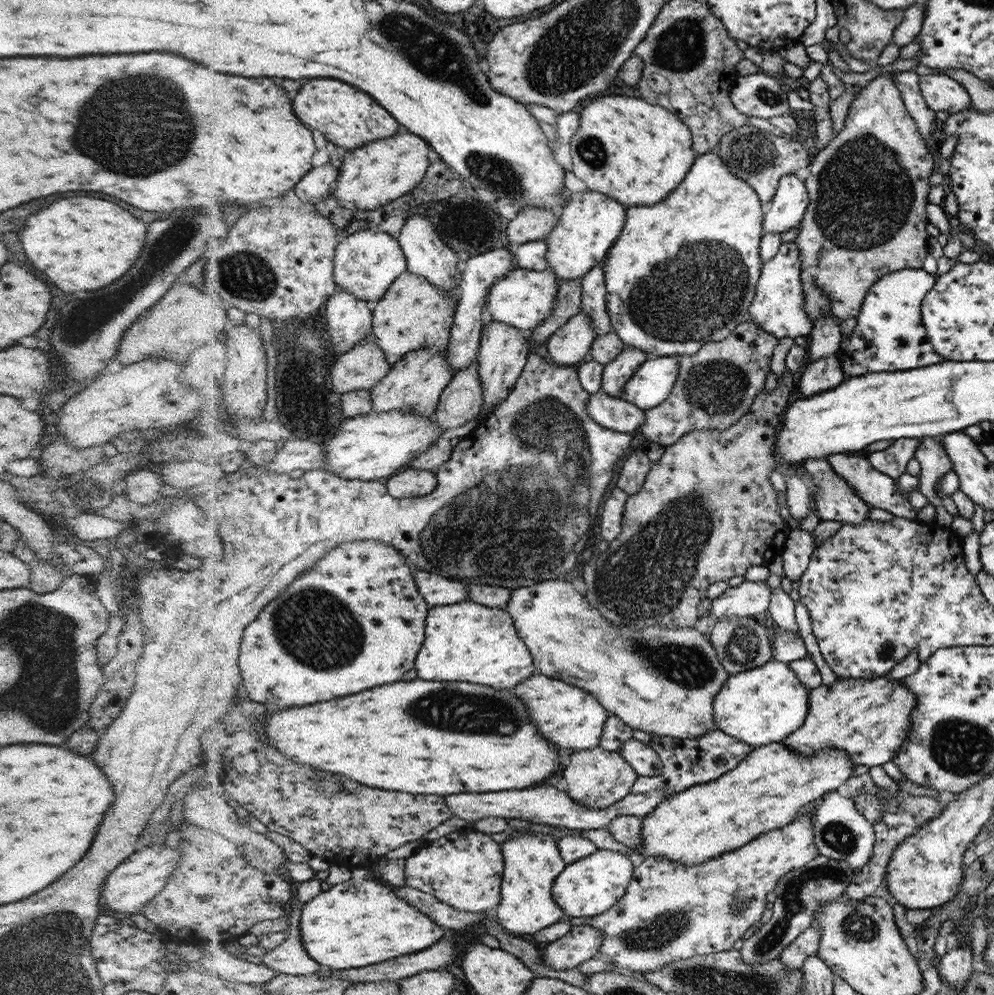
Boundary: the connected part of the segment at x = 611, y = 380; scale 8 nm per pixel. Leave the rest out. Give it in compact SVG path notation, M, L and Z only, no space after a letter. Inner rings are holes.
M626 346L612 363L604 365L601 389L612 398L622 399L628 380L634 378L635 373L644 363L647 363L647 360L646 352Z

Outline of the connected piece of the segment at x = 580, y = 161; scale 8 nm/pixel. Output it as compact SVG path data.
M614 94L598 97L582 108L580 115L580 130L572 136L570 144L572 156L572 172L584 182L587 190L600 192L618 200L627 207L654 206L662 202L672 190L688 175L695 164L690 128L680 120L675 113L661 106L648 104L638 98L628 98Z

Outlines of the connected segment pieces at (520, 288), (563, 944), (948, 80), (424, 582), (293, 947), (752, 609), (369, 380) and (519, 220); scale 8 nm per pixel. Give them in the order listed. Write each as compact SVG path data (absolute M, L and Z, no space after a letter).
M522 267L508 271L502 275L488 291L484 305L485 322L507 324L516 329L532 329L551 316L555 308L556 295L560 294L562 282L548 268L544 270L528 270Z
M576 926L566 936L541 946L542 961L554 969L570 969L598 955L604 933L593 926Z
M942 73L920 75L920 94L934 112L945 111L950 115L972 106L970 93L959 81Z
M416 570L420 593L426 597L431 607L456 604L468 599L468 585L462 580L423 570Z
M296 895L292 904L292 911L288 918L288 929L290 933L288 940L279 947L268 950L262 957L266 965L280 971L280 974L311 975L324 970L324 966L314 960L302 938L302 907L299 897Z
M742 582L740 586L729 587L722 595L713 599L712 612L708 616L700 616L692 627L696 627L700 633L706 636L708 626L716 625L720 617L750 617L754 618L757 614L762 614L771 604L773 588L767 586L766 582Z
M373 337L364 340L354 350L336 357L331 376L338 392L342 394L360 390L371 390L386 376L394 365L390 365L386 350L375 344Z
M530 206L522 209L516 218L508 223L507 236L509 243L526 244L546 239L554 230L559 219L554 211L544 206Z

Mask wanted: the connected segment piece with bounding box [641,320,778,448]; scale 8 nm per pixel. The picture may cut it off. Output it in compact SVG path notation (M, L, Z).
M748 320L740 323L727 339L707 343L694 355L678 355L681 372L675 388L672 388L671 396L658 407L647 411L647 418L641 426L642 434L647 442L658 443L666 448L679 443L688 432L710 430L713 433L732 427L732 424L738 422L751 410L756 395L760 394L760 390L764 388L764 382L766 382L764 372L770 370L770 356L776 344L778 344L778 339L764 332L763 329L757 328L753 320Z

